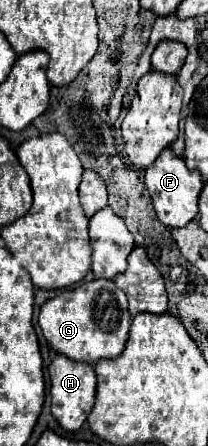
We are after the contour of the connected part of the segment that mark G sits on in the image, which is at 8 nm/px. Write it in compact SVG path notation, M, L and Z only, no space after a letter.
M88 280L78 288L62 292L44 302L38 324L46 342L54 350L76 362L96 364L102 358L116 358L124 350L130 330L126 294L118 290L112 280Z

